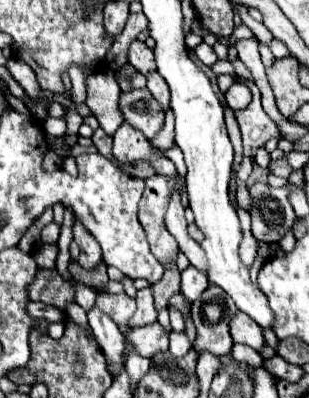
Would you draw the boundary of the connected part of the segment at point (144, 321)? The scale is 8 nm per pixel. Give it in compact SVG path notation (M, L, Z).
M141 289L139 291L139 309L129 319L127 327L143 327L143 325L149 325L155 321L157 321L157 313L155 313L155 307L151 305L151 289Z

